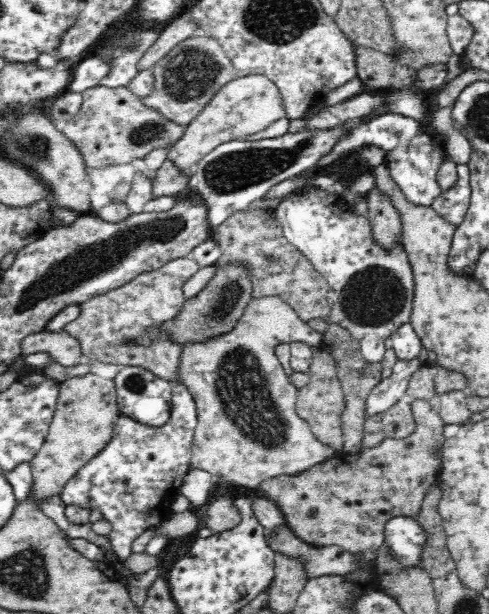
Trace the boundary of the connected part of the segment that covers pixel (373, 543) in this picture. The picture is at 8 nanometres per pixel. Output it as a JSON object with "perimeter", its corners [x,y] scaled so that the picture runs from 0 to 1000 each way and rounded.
{"perimeter":[[[859,650],[840,656],[851,697],[836,712],[816,717],[791,717],[767,728],[742,730],[734,738],[712,739],[701,735],[669,746],[656,754],[632,759],[607,772],[566,772],[536,783],[519,801],[534,811],[558,814],[583,840],[585,855],[620,881],[644,889],[691,888],[712,899],[767,899],[785,883],[787,858],[798,842],[816,837],[851,840],[871,796],[894,787],[904,761],[904,730],[912,713],[906,695],[912,689],[894,664],[877,651]]]}

